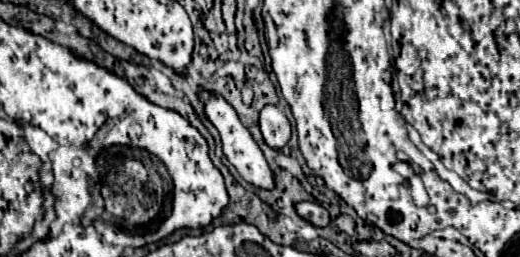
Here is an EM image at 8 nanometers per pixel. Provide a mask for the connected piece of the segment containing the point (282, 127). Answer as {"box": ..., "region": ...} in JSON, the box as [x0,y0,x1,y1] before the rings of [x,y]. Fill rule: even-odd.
{"box":[259,105,291,149],"region":[[[265,105],[261,109],[259,127],[265,143],[273,149],[281,149],[291,137],[291,123],[277,105]]]}

